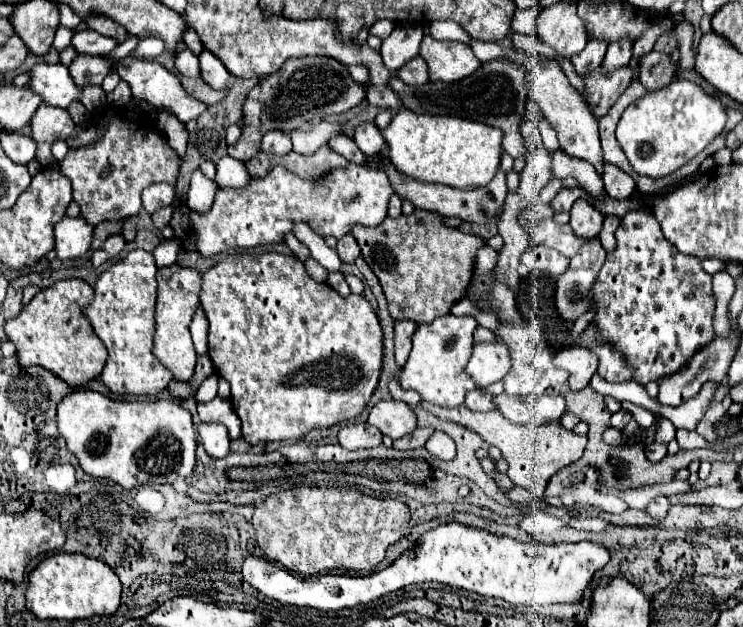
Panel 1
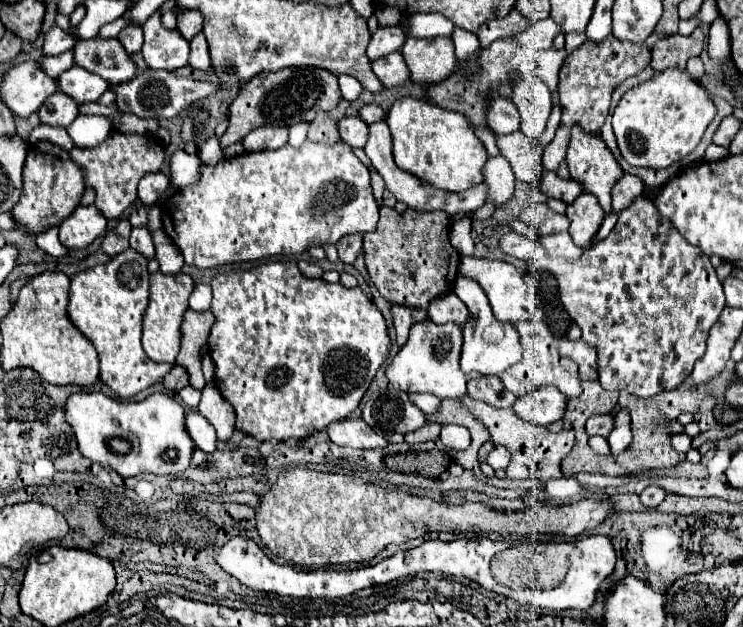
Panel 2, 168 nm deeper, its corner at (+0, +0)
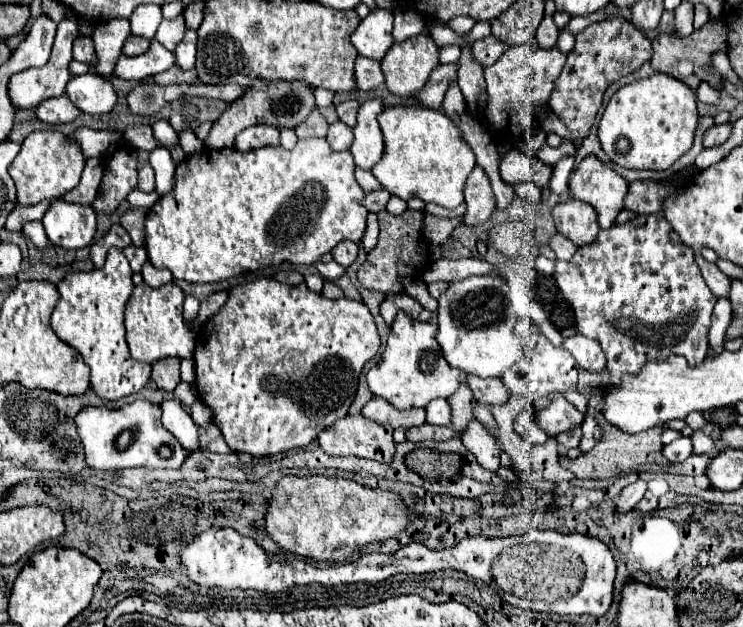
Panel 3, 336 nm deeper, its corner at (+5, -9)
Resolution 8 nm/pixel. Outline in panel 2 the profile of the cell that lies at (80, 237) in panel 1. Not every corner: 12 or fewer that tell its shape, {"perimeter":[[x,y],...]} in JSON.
{"perimeter":[[77,206],[59,226],[67,248],[85,248],[105,232],[95,206]]}

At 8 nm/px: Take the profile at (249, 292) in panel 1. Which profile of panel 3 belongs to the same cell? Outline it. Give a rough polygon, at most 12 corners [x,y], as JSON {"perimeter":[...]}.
{"perimeter":[[258,277],[196,335],[236,453],[308,447],[380,355],[364,303]]}

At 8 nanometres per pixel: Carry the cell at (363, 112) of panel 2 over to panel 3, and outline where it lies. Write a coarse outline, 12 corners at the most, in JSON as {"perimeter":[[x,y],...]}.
{"perimeter":[[358,101],[336,105],[342,123],[354,127],[360,109]]}

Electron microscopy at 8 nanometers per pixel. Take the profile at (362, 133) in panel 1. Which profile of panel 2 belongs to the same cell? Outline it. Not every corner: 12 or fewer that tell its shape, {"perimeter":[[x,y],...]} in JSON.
{"perimeter":[[361,118],[339,120],[341,140],[353,148],[365,146],[369,128]]}

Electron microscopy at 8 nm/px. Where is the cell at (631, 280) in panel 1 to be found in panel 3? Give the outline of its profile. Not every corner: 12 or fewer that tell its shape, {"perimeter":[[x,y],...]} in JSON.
{"perimeter":[[662,213],[602,229],[554,281],[620,385],[708,355],[716,297]]}

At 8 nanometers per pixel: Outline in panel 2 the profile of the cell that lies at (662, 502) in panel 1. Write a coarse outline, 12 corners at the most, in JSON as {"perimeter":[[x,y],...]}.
{"perimeter":[[649,484],[641,492],[641,502],[655,508],[665,498],[665,490]]}

